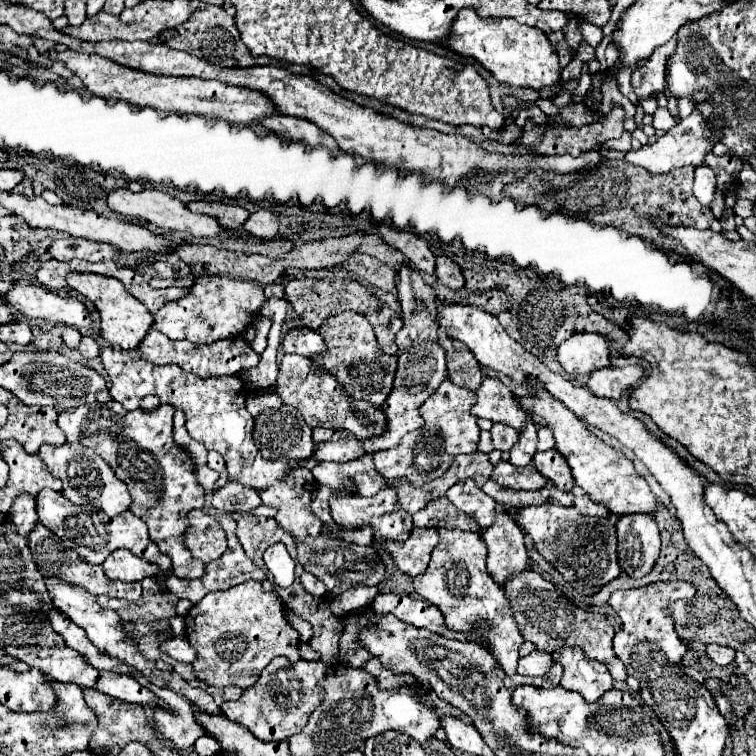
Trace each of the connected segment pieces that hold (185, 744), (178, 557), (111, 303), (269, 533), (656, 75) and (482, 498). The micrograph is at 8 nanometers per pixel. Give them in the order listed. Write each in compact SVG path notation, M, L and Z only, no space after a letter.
M144 682L162 702L172 702L168 708L152 708L152 720L156 730L168 740L178 752L186 752L196 738L206 734L206 730L196 722L192 702L172 690L158 688L150 682Z
M112 400L106 404L82 404L78 408L68 408L60 412L58 426L66 434L66 442L92 448L114 468L116 476L126 482L132 496L134 504L130 510L148 524L150 538L158 544L162 554L170 556L176 576L192 580L204 574L204 562L192 558L180 536L188 526L188 510L204 506L204 488L194 476L192 458L178 458L182 452L174 446L172 418L174 408L168 404L160 404L154 412L144 412L142 408L128 412Z
M70 272L66 276L66 282L70 288L78 290L82 296L86 296L100 312L100 332L102 336L118 346L118 348L126 348L126 350L134 350L140 340L144 338L144 334L148 332L148 328L152 326L152 314L148 312L148 308L136 300L132 294L126 292L126 288L122 286L120 280L112 278L112 276L102 276L102 274L88 274L88 272Z
M234 514L234 518L238 522L238 540L240 540L246 556L262 570L266 570L262 552L276 542L286 544L292 558L298 560L296 544L292 540L292 536L288 532L284 532L272 518L254 518L250 514Z
M676 36L674 40L668 40L660 48L652 52L652 56L638 66L632 72L632 88L640 100L644 98L656 98L660 92L664 92L666 80L664 80L664 68L666 68L666 58L674 52L676 48Z
M460 480L456 482L448 492L446 492L448 500L462 512L470 514L478 524L480 528L488 528L494 520L494 514L496 514L496 502L486 496L486 492L476 486L474 480Z

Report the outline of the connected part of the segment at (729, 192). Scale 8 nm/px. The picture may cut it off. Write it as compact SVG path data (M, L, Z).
M706 154L704 164L710 166L716 172L716 188L720 190L720 194L724 196L726 202L726 210L734 210L734 204L738 200L736 190L740 188L740 170L744 166L744 162L736 156L714 156L714 154Z

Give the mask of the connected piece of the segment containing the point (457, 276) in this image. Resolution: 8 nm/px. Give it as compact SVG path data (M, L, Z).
M438 256L436 258L436 278L452 290L462 288L462 284L464 284L460 266L454 260L450 260L448 256Z

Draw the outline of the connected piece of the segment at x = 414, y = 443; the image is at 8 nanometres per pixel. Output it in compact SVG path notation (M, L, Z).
M444 380L440 388L420 406L420 414L424 418L424 426L408 434L396 448L380 450L374 454L374 466L382 472L384 478L406 476L414 486L422 486L430 480L440 478L448 464L456 454L468 454L476 450L480 428L476 424L476 416L472 416L470 408L476 402L476 394L464 386L456 386L452 380Z

